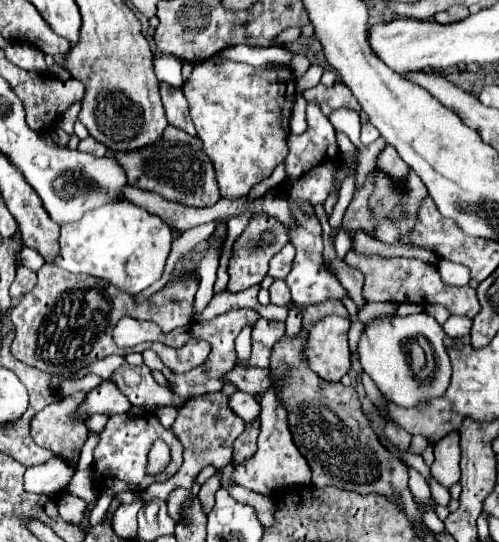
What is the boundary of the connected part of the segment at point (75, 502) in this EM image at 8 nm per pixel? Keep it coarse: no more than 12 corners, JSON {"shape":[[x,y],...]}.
{"shape":[[62,494],[58,514],[72,524],[84,518],[86,502]]}

